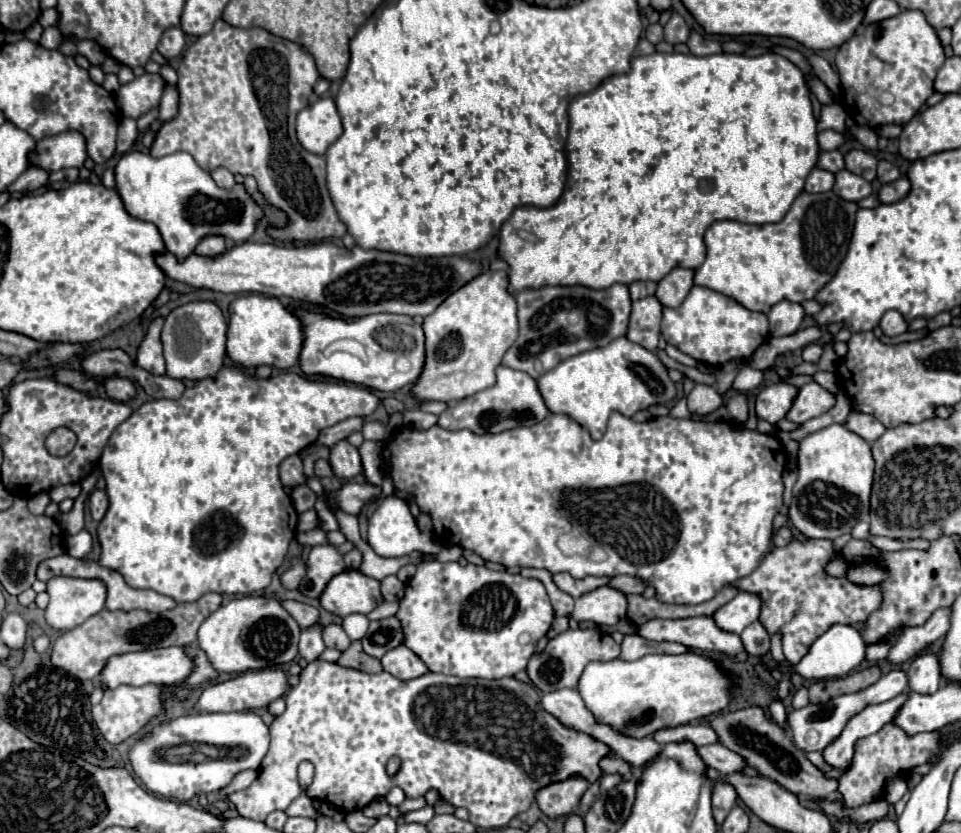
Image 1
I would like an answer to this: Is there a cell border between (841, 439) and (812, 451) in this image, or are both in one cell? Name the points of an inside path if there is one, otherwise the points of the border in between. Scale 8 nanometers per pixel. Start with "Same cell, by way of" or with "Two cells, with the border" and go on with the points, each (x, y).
Same cell, by way of (816, 444)

